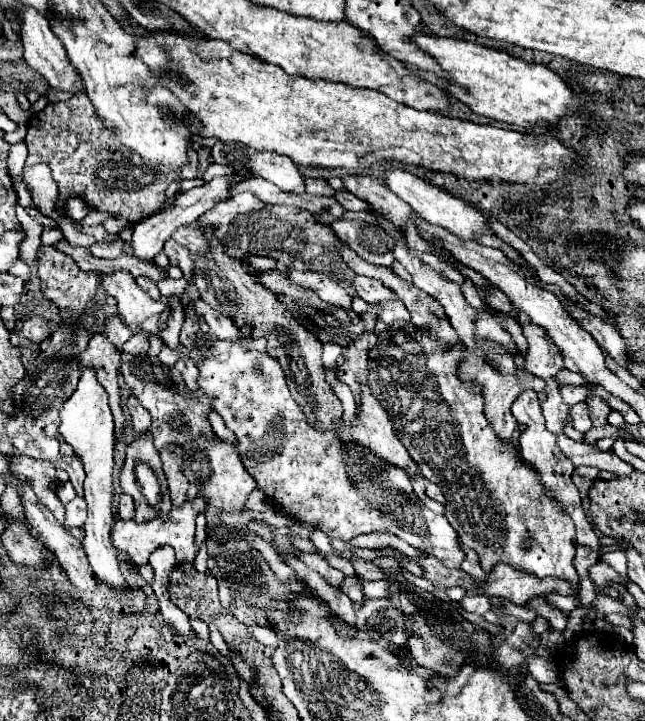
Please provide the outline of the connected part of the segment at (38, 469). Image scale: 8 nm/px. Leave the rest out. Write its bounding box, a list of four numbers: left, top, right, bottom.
[12,457,64,523]

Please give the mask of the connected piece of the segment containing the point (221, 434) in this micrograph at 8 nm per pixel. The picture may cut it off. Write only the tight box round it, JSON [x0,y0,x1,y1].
[208,411,236,443]

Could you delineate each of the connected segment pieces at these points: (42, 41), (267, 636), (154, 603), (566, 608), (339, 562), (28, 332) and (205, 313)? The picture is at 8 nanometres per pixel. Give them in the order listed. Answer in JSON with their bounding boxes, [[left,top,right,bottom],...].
[[16,7,84,93],[249,626,278,647],[143,585,159,615],[542,593,580,613],[321,554,360,579],[20,317,50,343],[194,301,242,341]]

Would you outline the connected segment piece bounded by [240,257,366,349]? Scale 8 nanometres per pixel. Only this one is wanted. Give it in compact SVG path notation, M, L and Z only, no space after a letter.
M242 257L240 263L242 263L242 267L244 267L256 281L262 281L264 287L268 287L270 291L274 291L274 295L282 301L282 305L288 307L288 311L290 311L300 323L304 323L306 329L312 331L322 343L338 343L342 349L346 349L352 341L356 341L358 337L364 335L366 327L364 327L364 323L360 321L358 313L354 313L354 311L350 311L350 309L342 309L342 307L334 307L334 305L324 303L314 291L310 291L310 289L306 289L306 287L302 287L302 285L292 283L292 281L288 279L288 275L286 275L286 273L288 273L286 269L282 269L282 271L280 271L280 269L258 271L258 269L254 269L254 267L248 263L248 257Z

